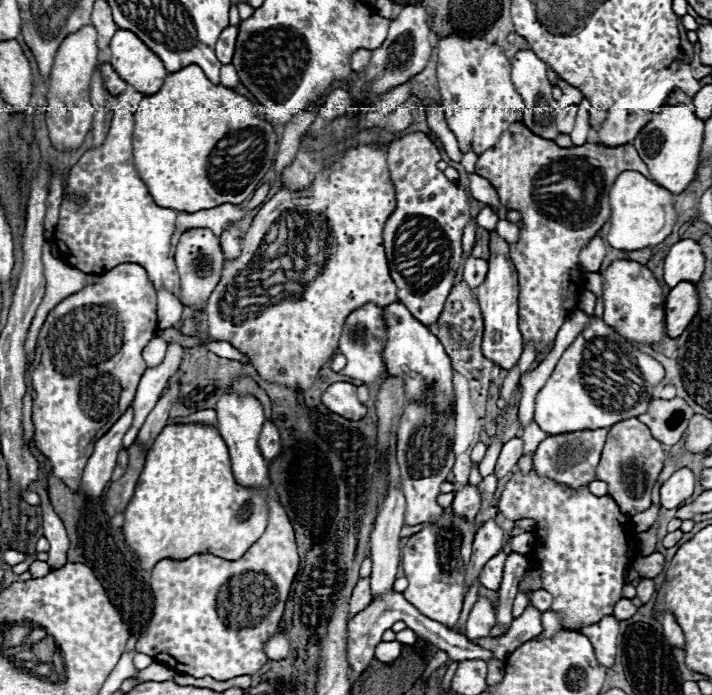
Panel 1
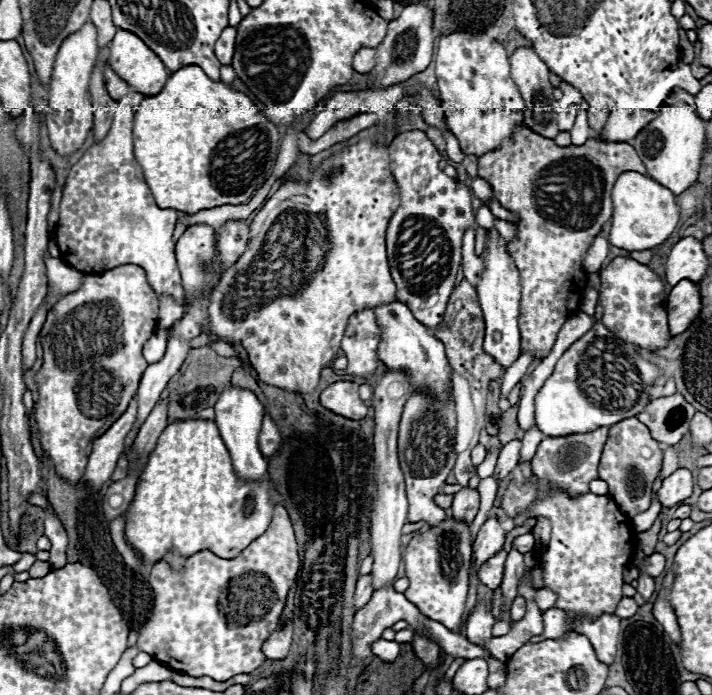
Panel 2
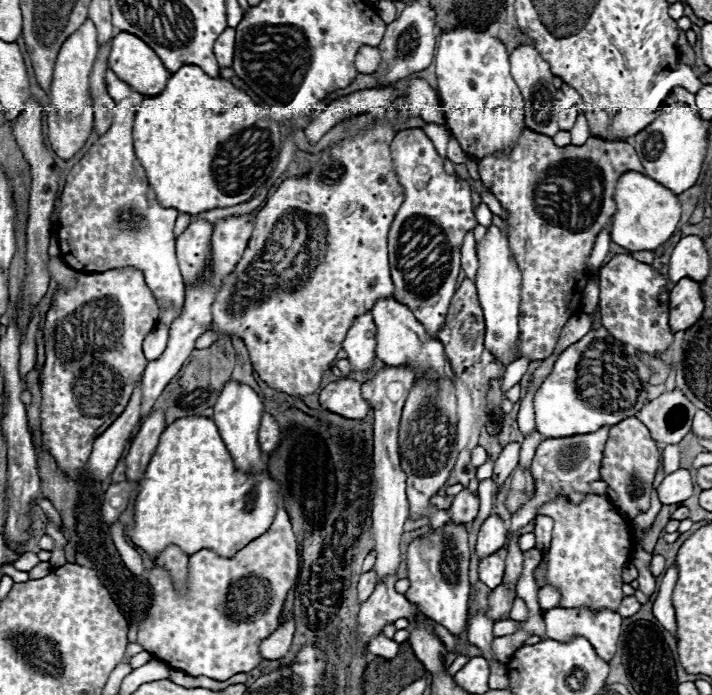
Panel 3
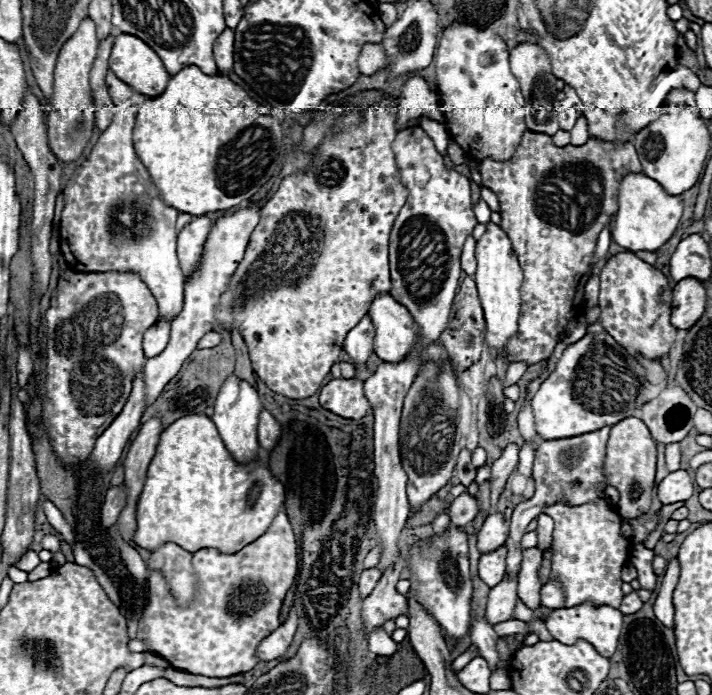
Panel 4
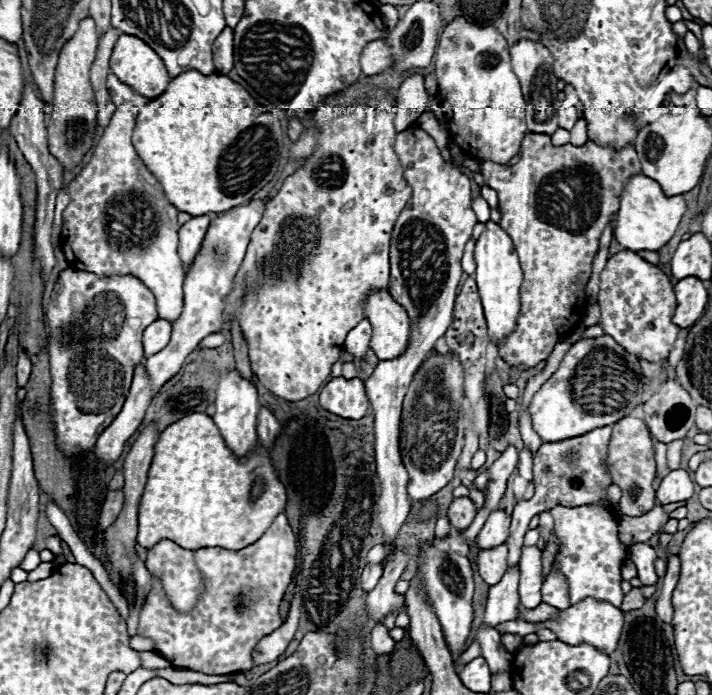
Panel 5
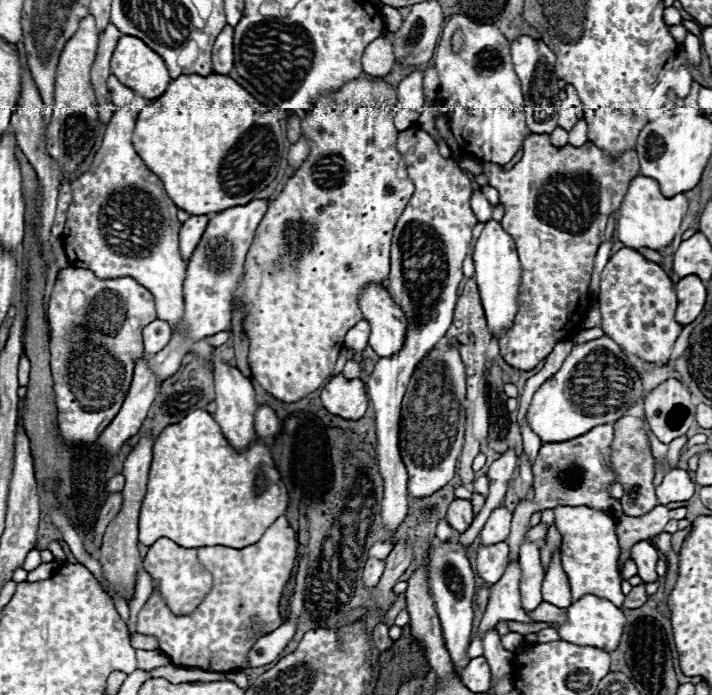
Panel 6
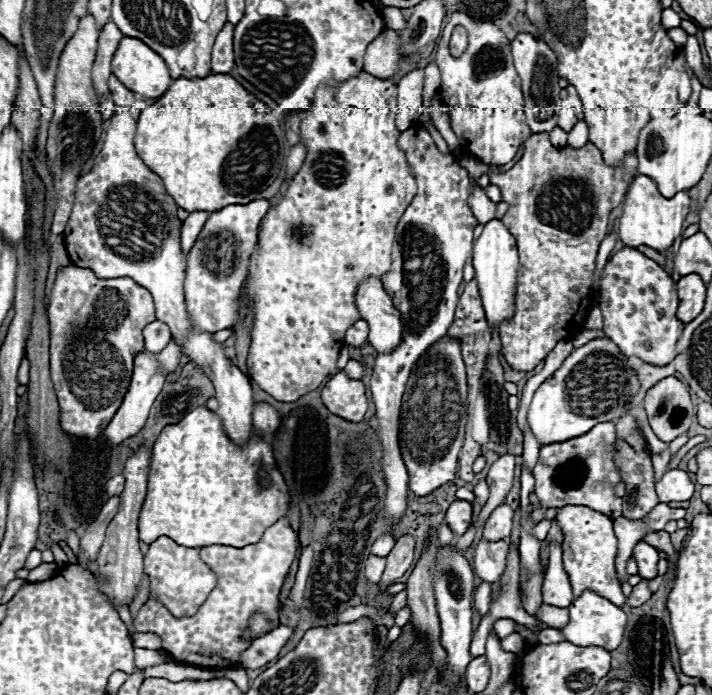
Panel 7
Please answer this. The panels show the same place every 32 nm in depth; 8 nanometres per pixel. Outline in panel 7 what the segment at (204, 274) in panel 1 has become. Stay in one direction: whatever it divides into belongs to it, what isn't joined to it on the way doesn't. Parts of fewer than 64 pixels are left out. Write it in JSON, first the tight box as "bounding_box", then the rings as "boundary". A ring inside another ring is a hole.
{"bounding_box":[180,212,208,252],"boundary":[[[190,212],[190,216],[184,220],[182,234],[180,234],[184,252],[188,252],[192,248],[192,244],[196,242],[196,238],[198,238],[198,234],[200,234],[206,218],[208,218],[208,212]]]}

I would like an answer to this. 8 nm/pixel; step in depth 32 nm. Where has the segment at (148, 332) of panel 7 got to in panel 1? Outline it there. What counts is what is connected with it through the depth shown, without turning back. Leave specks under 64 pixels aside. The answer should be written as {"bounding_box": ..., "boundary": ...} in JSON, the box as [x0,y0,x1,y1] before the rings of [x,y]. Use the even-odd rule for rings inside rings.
{"bounding_box":[142,330,168,366],"boundary":[[[158,330],[156,336],[146,344],[146,348],[144,348],[144,352],[142,352],[146,364],[148,364],[148,366],[160,364],[160,362],[164,360],[164,356],[166,356],[166,346],[168,346],[168,344],[166,344],[166,340],[162,338],[162,330]]]}

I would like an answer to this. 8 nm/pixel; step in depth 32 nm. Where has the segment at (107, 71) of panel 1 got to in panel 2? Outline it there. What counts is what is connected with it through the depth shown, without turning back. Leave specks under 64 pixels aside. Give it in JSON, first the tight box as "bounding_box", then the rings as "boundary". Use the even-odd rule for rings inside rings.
{"bounding_box":[104,66,130,100],"boundary":[[[106,66],[106,70],[104,70],[104,78],[106,78],[108,94],[110,94],[114,100],[120,100],[120,98],[128,96],[128,92],[130,92],[128,84],[126,84],[122,78],[118,78],[118,76],[112,72],[110,66]]]}

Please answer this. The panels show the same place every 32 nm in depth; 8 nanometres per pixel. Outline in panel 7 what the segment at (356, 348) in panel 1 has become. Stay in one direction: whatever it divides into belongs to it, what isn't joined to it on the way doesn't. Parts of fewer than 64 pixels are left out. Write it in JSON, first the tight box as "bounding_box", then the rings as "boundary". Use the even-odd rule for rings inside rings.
{"bounding_box":[344,320,368,348],"boundary":[[[358,320],[356,324],[352,324],[346,332],[346,338],[344,342],[348,346],[354,346],[354,348],[360,348],[364,342],[366,342],[366,336],[368,336],[368,324],[364,320]]]}

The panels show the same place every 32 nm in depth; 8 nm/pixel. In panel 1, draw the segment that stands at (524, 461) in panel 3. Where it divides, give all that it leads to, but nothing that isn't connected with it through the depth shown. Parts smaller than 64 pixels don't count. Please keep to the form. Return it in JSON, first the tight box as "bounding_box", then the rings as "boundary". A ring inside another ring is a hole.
{"bounding_box":[522,422,547,454],"boundary":[[[532,422],[530,426],[526,426],[526,428],[524,428],[524,436],[522,436],[522,440],[524,440],[524,454],[534,454],[536,448],[538,448],[538,444],[546,437],[547,434],[544,434],[544,432],[538,428],[536,422]]]}

